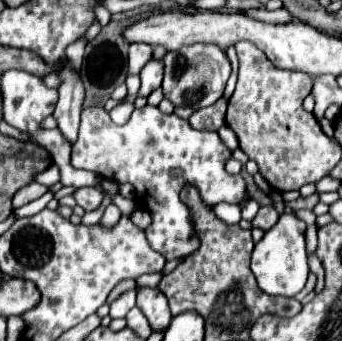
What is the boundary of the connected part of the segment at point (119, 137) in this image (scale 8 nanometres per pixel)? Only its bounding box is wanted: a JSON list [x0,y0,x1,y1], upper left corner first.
[72,105,244,261]

